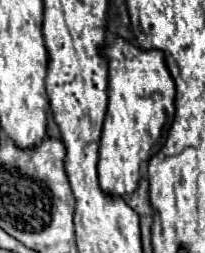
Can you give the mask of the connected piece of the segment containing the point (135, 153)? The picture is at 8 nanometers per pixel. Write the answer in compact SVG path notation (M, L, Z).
M116 39L104 49L108 59L108 111L100 141L98 179L104 193L122 197L132 195L142 179L142 163L160 149L164 129L176 111L176 85L160 51L144 51L124 39Z

